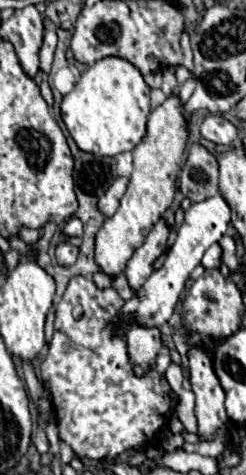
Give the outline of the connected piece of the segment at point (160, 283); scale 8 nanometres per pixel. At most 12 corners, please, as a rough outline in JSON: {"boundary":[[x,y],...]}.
{"boundary":[[216,195],[192,203],[178,237],[112,319],[162,327],[204,251],[230,223]]}

